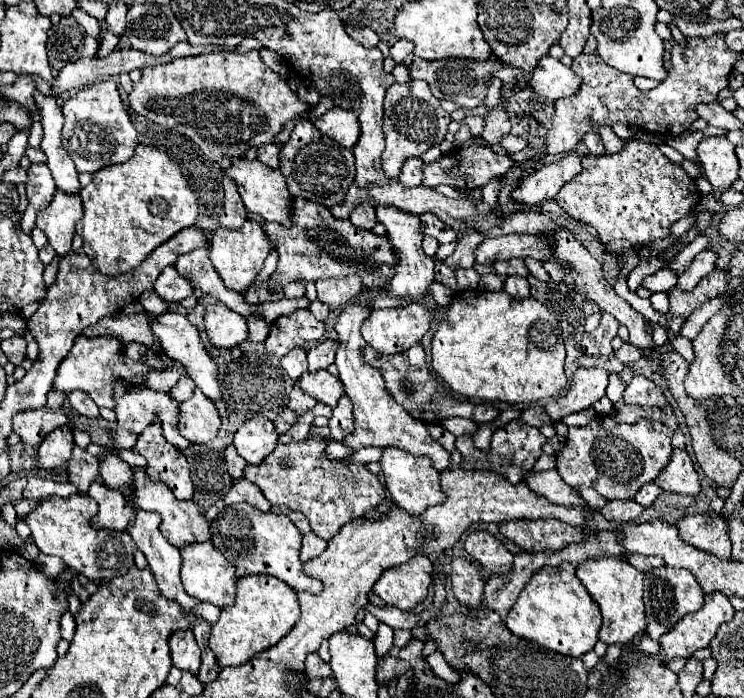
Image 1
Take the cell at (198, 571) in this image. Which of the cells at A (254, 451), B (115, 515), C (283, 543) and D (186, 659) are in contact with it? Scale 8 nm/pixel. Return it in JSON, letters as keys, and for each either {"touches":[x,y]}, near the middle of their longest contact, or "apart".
{"A":"apart","B":"apart","C":{"touches":[224,557]},"D":"apart"}

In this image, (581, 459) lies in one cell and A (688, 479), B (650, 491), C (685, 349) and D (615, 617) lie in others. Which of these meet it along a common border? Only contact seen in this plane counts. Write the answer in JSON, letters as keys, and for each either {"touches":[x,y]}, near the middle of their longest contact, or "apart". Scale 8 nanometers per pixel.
{"A":{"touches":[664,466]},"B":{"touches":[641,487]},"C":"apart","D":"apart"}

